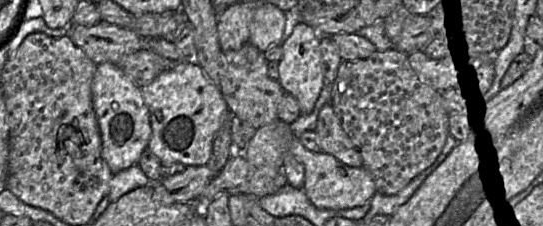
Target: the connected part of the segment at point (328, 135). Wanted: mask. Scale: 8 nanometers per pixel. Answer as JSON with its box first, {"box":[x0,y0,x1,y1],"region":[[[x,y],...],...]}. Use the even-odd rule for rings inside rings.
{"box":[314,103,363,167],"region":[[[331,103],[320,110],[314,131],[318,135],[321,152],[333,155],[350,167],[363,167],[363,158],[344,131]]]}

